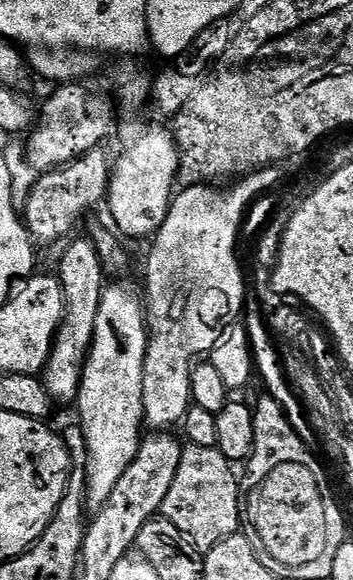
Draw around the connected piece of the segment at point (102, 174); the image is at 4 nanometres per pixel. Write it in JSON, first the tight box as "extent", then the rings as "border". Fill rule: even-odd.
{"extent":[24,148,112,243],"border":[[[99,148],[88,152],[83,158],[78,158],[61,170],[41,175],[35,181],[24,207],[26,229],[35,243],[60,241],[93,206],[101,202],[103,205],[112,169],[111,155],[106,155],[104,151]]]}

